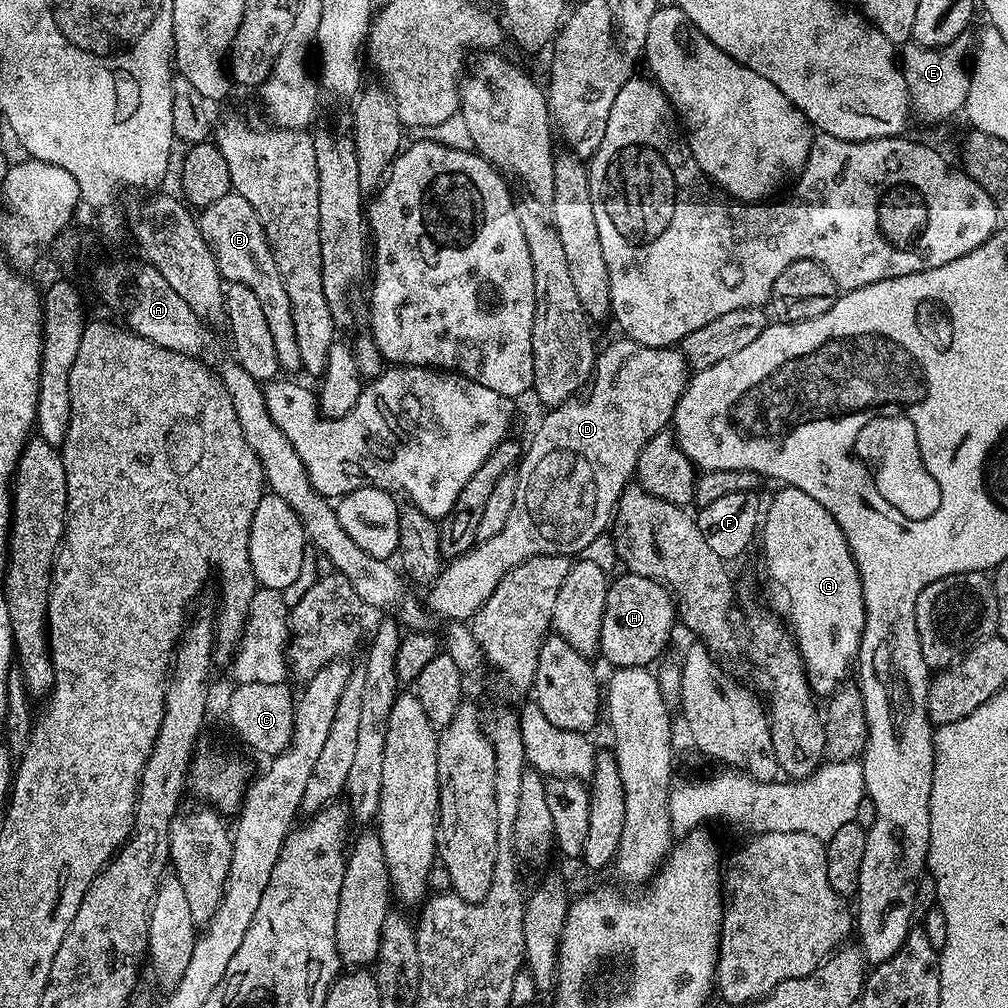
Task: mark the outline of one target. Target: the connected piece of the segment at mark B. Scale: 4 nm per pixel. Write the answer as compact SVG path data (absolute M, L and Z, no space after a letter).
M233 190L218 198L218 202L214 202L209 208L203 209L199 213L198 223L200 233L210 246L220 275L225 281L245 284L250 286L250 290L254 290L254 294L258 294L258 302L262 302L262 311L266 313L266 322L270 325L270 334L274 337L274 350L278 354L281 369L288 374L297 371L300 368L300 354L290 310L290 298L286 296L284 279L276 268L272 248L268 245L264 227L254 206L250 206L246 198Z

